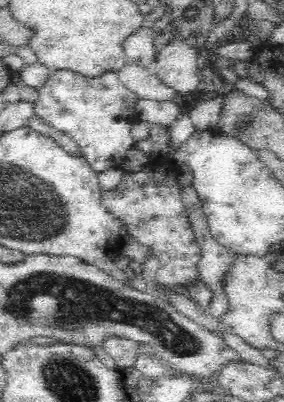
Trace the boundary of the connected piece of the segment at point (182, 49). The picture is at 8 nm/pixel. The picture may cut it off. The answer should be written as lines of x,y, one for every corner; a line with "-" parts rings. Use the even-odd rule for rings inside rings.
182,37
172,38
158,49
156,62
147,68
179,96
194,95
201,88
197,66
198,48
188,45
186,40

